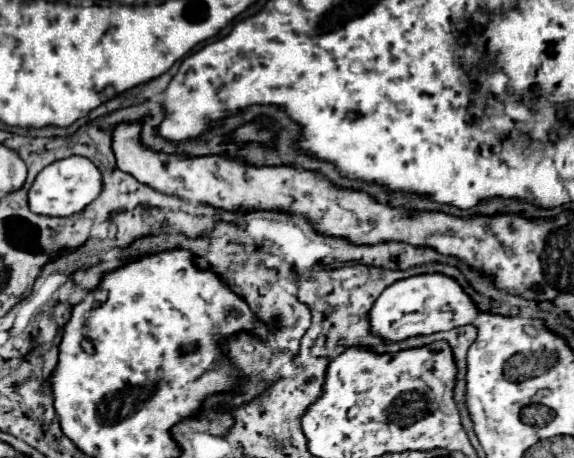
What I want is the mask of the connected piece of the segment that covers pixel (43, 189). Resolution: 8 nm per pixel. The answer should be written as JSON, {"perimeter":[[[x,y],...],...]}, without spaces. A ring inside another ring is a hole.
{"perimeter":[[[70,156],[68,160],[52,162],[46,166],[34,180],[28,190],[28,206],[34,214],[44,216],[72,216],[80,212],[86,204],[90,204],[102,188],[102,176],[98,168],[82,156]]]}

